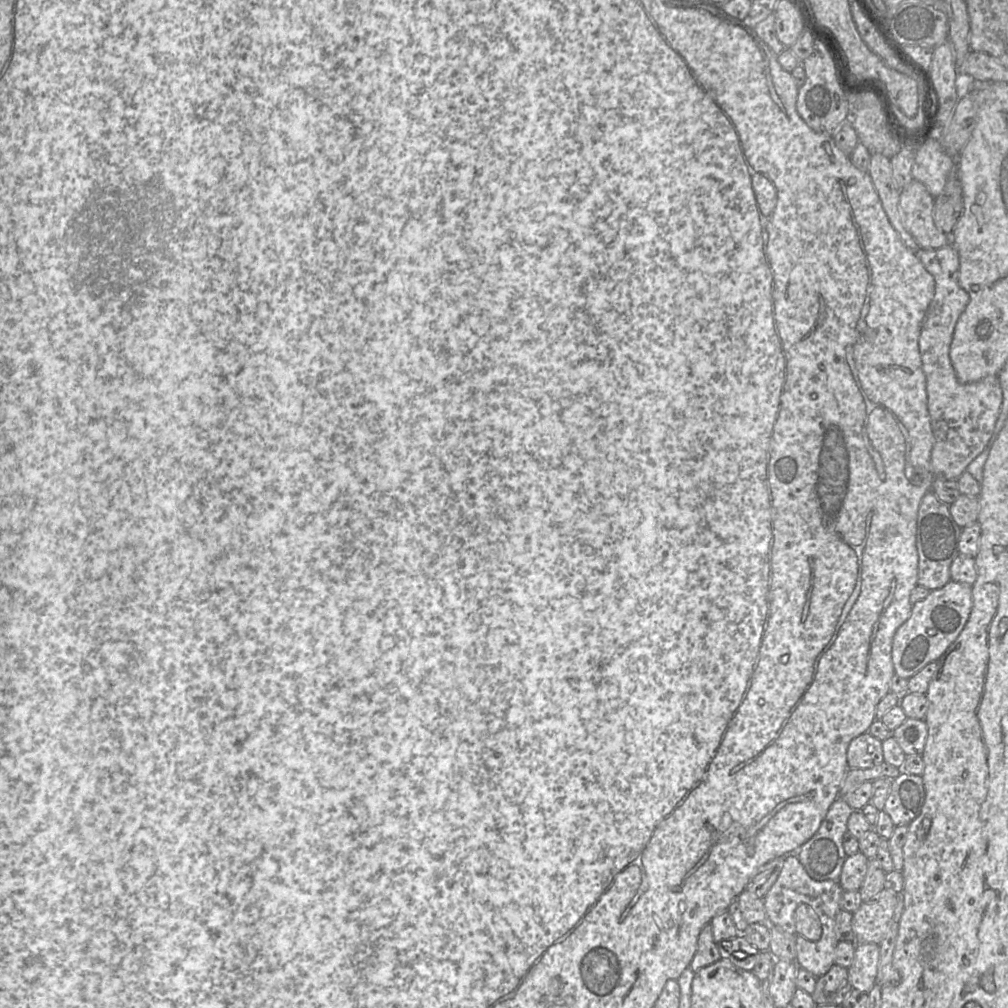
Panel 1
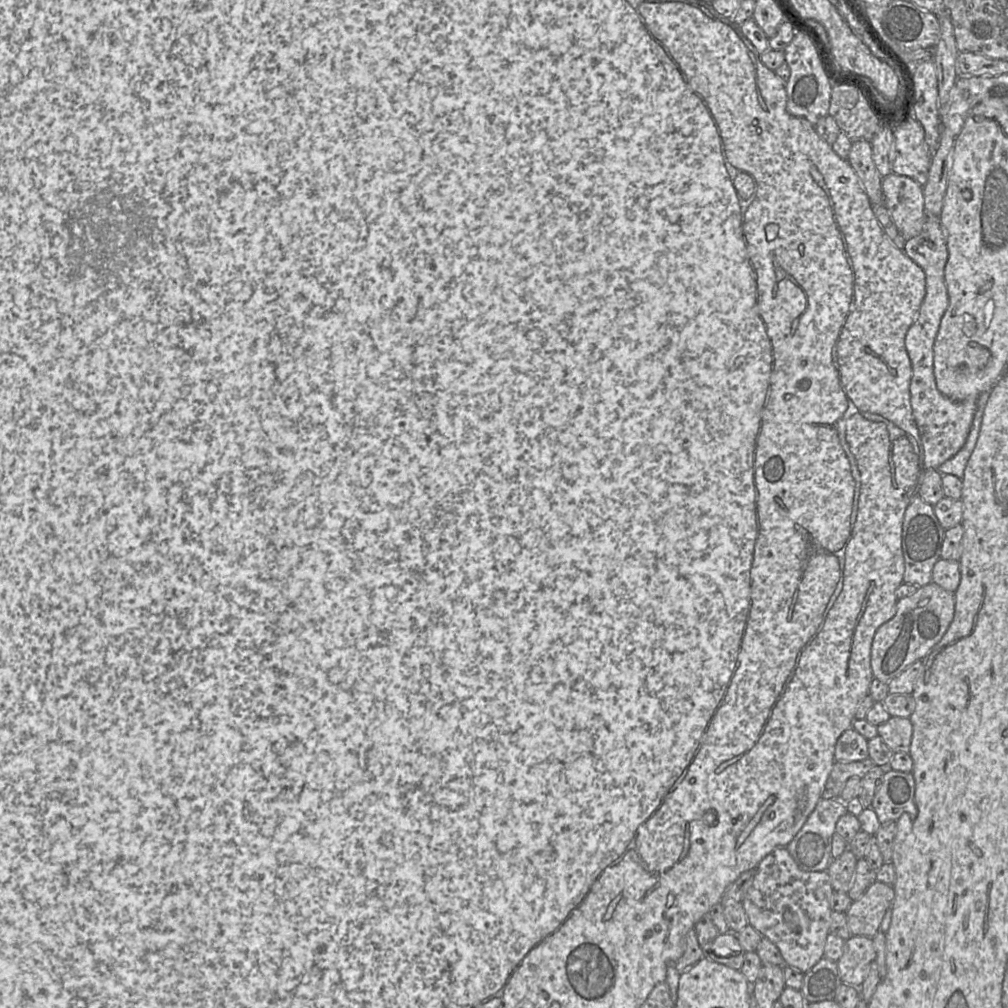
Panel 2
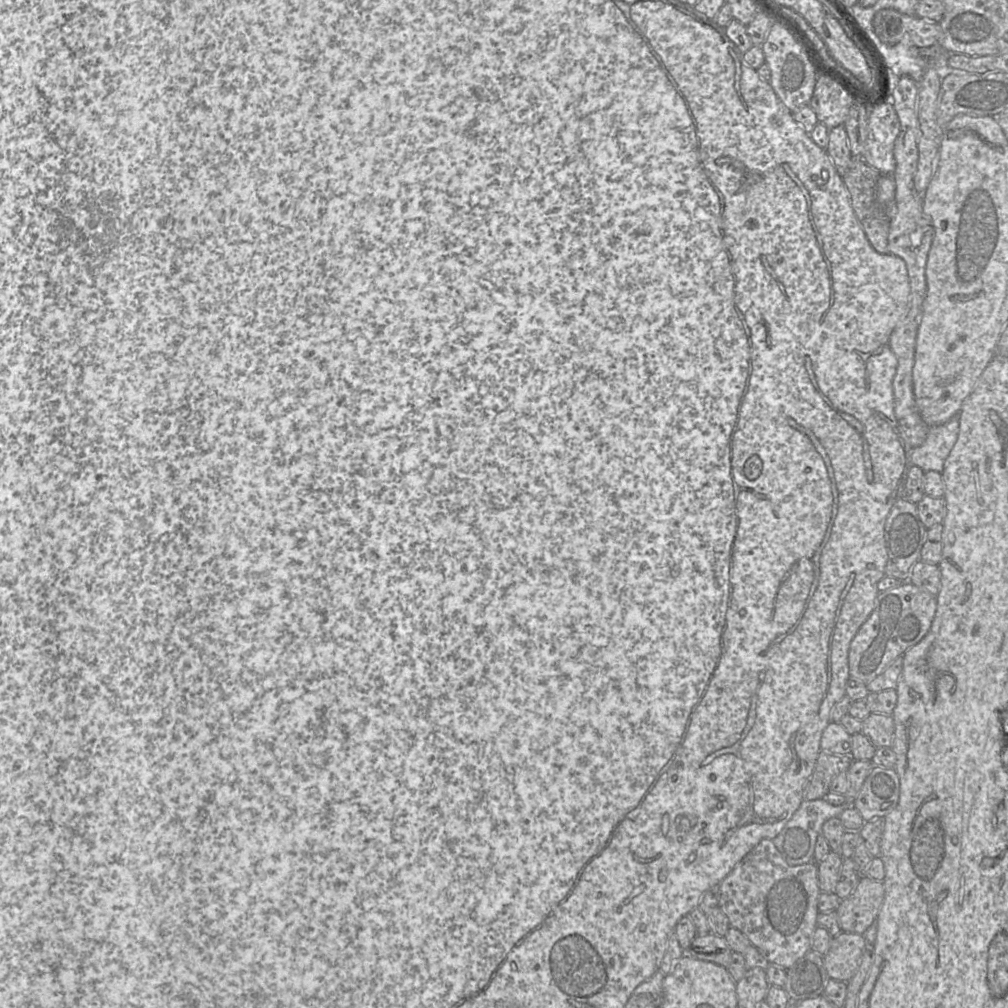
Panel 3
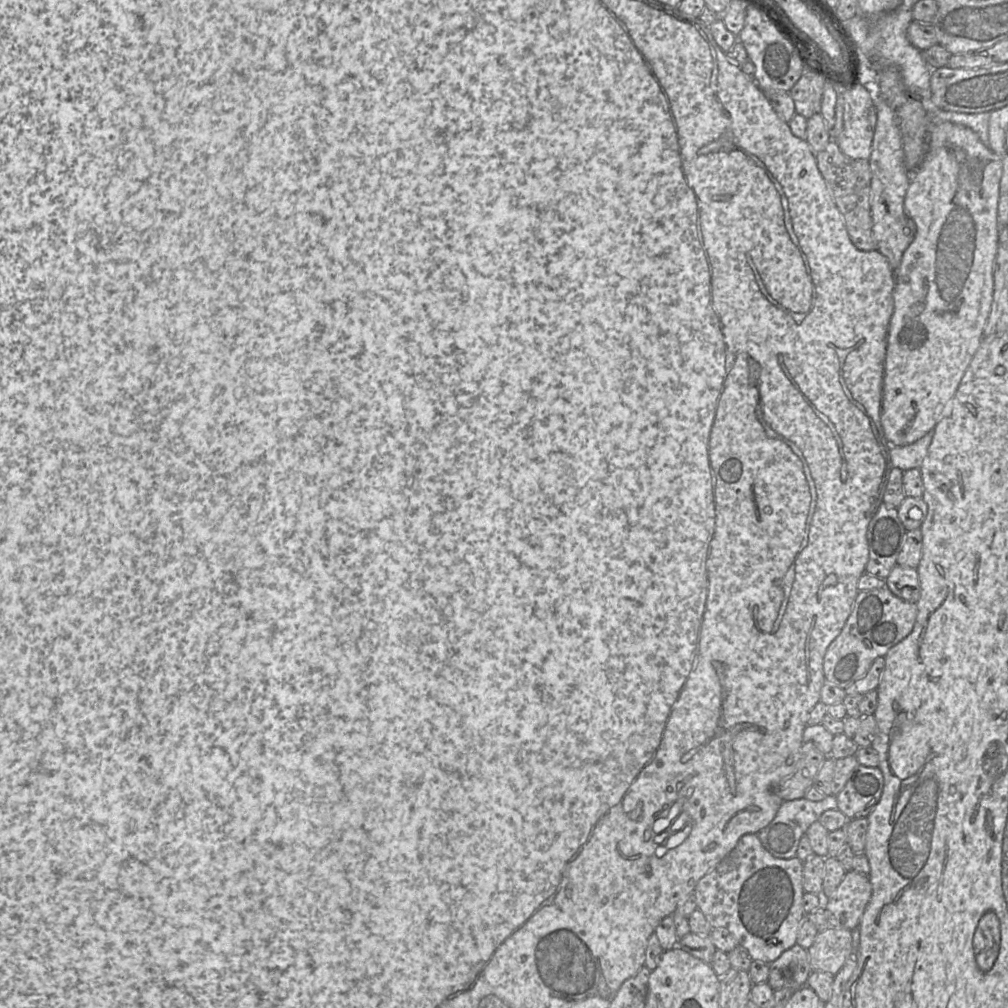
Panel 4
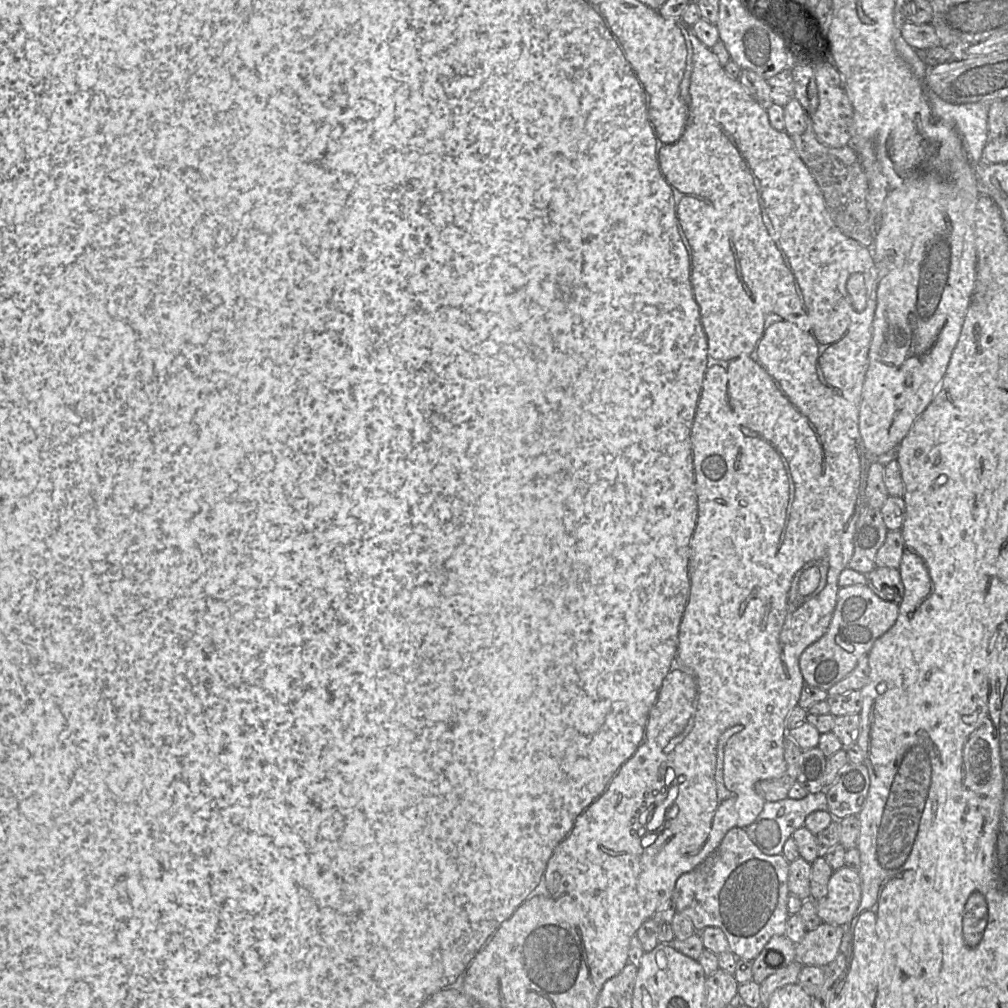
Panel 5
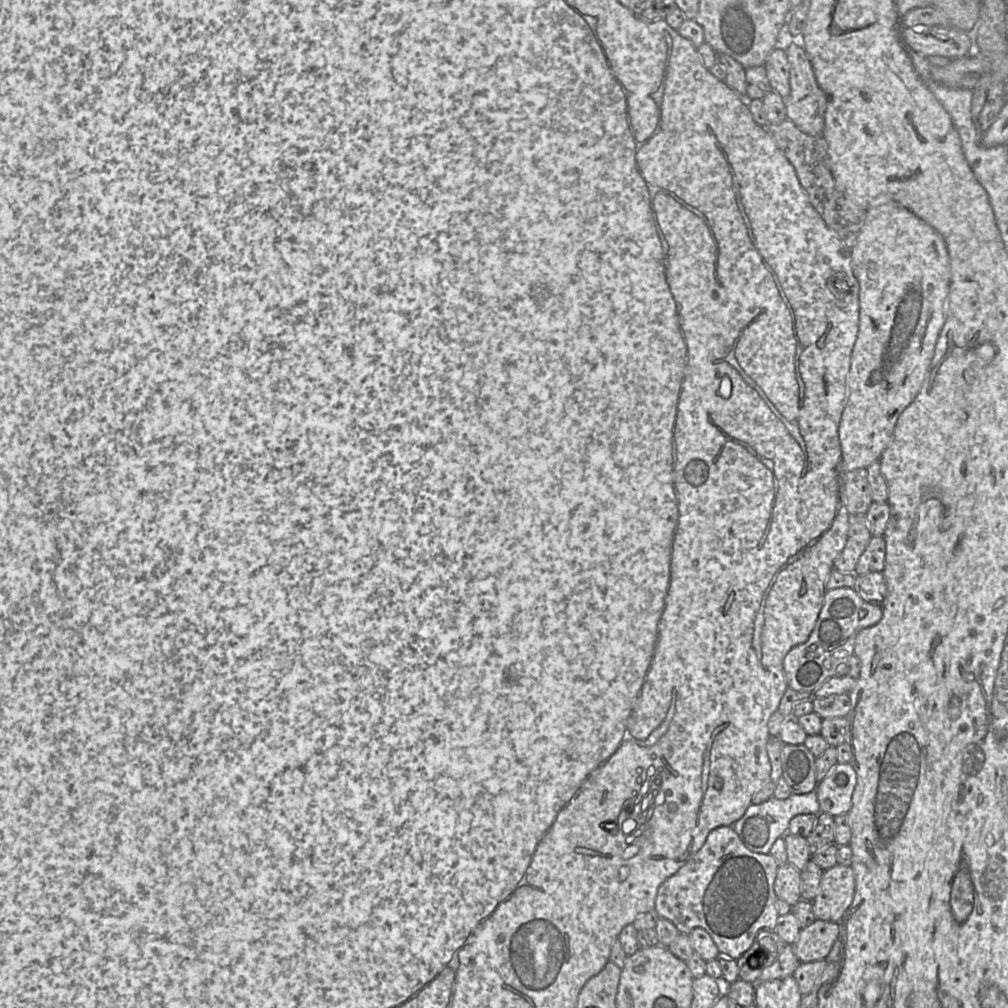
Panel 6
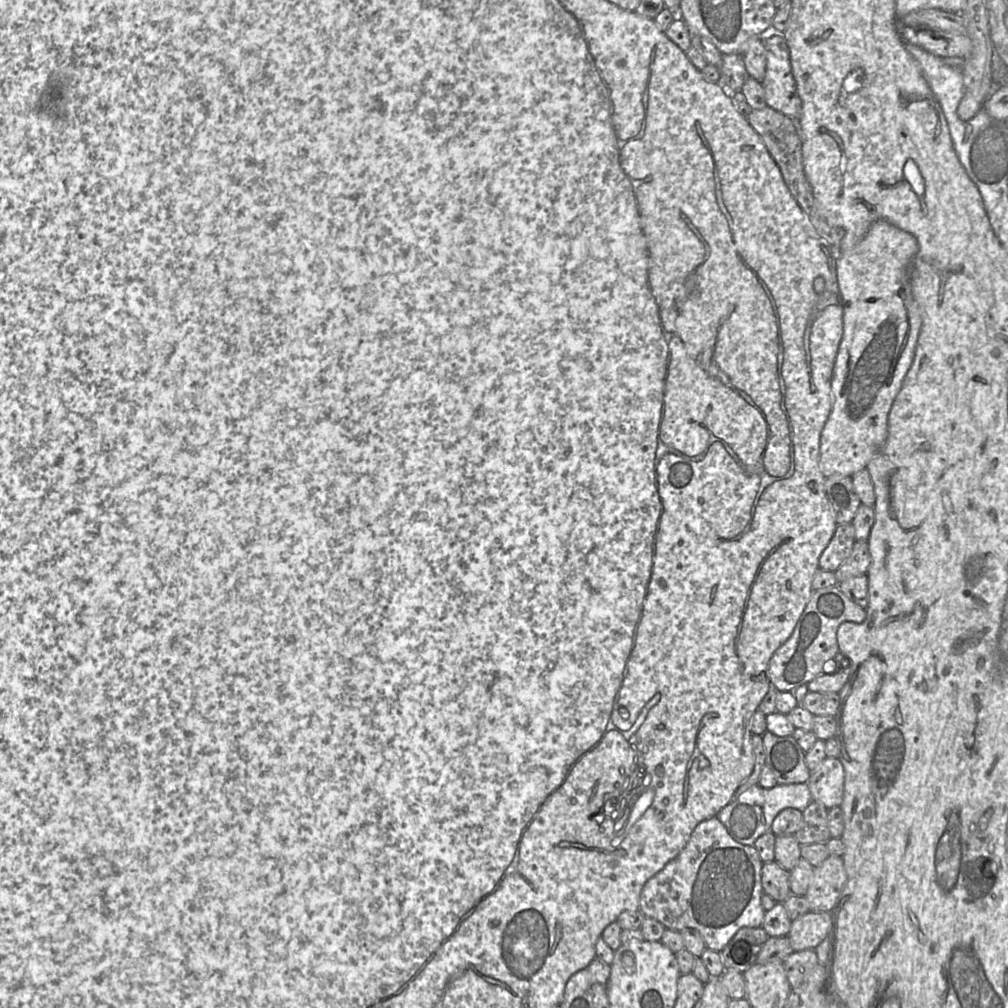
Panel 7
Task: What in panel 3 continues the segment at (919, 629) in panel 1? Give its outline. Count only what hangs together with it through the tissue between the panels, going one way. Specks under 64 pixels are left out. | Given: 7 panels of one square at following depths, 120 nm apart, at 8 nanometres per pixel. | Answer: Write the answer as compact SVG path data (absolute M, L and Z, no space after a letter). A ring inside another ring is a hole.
M909 582L879 592L872 613L850 645L848 660L850 680L866 685L880 675L890 663L901 658L929 632L936 609L936 596Z

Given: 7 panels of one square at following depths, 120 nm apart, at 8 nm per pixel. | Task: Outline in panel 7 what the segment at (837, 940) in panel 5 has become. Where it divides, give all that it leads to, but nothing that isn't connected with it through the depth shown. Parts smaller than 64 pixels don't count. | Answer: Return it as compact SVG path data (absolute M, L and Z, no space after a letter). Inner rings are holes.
M808 911L792 920L788 938L794 951L815 949L832 934L832 915L830 912Z

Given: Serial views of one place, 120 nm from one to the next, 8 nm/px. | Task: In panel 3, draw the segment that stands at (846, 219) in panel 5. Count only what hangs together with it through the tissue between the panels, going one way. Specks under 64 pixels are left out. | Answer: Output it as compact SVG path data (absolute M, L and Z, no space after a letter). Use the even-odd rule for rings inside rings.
M853 156L844 170L836 170L849 193L852 208L868 242L875 251L879 253L889 253L889 218L882 206L877 202L877 181L882 173L866 164L861 158Z

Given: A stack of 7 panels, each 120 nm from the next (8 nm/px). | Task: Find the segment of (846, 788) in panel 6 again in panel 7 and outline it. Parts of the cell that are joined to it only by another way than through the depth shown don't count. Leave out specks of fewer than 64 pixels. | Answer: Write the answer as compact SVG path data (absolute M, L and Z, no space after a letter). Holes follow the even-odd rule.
M826 757L812 771L807 782L814 800L823 804L828 810L841 806L844 797L845 772L838 758Z

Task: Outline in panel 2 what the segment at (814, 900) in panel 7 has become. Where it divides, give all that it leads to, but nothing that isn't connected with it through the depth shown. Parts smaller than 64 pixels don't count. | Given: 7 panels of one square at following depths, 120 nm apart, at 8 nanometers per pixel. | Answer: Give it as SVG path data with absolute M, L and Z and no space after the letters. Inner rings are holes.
M875 881L858 900L852 902L845 913L851 935L873 938L894 897L893 886Z

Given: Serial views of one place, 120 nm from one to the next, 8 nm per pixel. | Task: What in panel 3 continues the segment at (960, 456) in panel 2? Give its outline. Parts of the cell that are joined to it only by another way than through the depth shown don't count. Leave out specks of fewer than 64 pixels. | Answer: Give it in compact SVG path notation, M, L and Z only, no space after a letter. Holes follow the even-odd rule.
M959 411L946 423L930 428L925 441L916 447L908 448L908 462L924 472L941 472L957 440Z

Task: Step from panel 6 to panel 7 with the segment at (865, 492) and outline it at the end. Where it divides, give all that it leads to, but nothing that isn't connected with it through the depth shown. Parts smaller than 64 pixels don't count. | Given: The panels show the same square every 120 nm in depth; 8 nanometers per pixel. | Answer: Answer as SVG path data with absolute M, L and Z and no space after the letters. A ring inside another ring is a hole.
M852 476L827 477L823 488L837 525L851 523L862 505L854 490Z

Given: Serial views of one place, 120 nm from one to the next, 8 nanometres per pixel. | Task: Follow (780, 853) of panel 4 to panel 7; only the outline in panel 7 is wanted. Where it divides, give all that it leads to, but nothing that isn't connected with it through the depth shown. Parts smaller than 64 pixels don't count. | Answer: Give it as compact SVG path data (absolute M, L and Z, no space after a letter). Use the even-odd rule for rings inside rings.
M807 783L777 784L773 788L753 785L739 793L715 817L725 826L734 840L743 845L753 846L760 836L770 831L773 820L780 811L786 808L804 811L812 800Z

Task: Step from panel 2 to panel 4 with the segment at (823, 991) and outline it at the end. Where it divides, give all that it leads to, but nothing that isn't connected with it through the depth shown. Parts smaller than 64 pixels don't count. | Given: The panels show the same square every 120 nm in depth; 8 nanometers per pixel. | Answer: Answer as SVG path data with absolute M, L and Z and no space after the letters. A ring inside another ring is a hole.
M797 944L771 962L769 969L767 984L773 990L788 988L793 991L805 987L813 971L807 950Z

